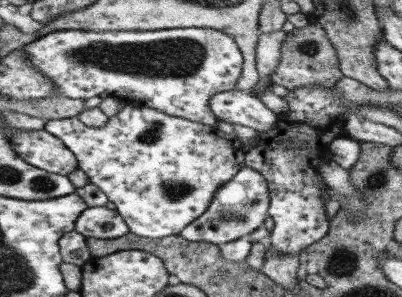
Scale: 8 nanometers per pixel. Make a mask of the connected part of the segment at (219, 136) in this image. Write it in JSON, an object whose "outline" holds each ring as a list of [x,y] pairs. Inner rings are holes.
{"outline":[[[126,104],[99,128],[85,126],[75,117],[48,120],[43,124],[43,130],[72,152],[76,167],[86,174],[89,183],[97,186],[114,204],[114,210],[122,217],[128,230],[141,238],[159,239],[179,234],[206,210],[216,189],[228,182],[243,164],[243,146],[235,135],[167,115],[153,108]]]}

